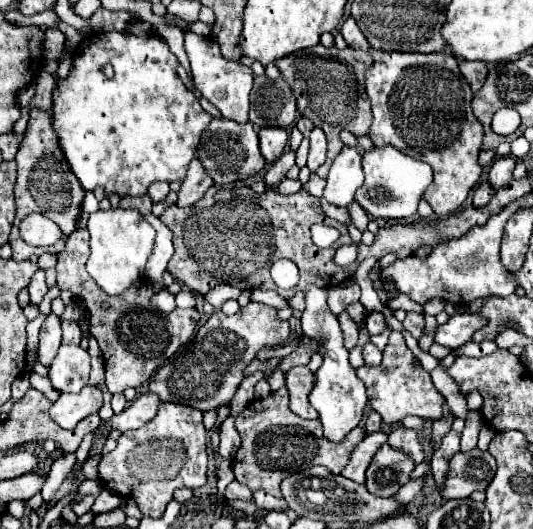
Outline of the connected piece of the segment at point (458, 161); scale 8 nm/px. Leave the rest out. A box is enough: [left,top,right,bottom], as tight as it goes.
[365,48,483,216]

